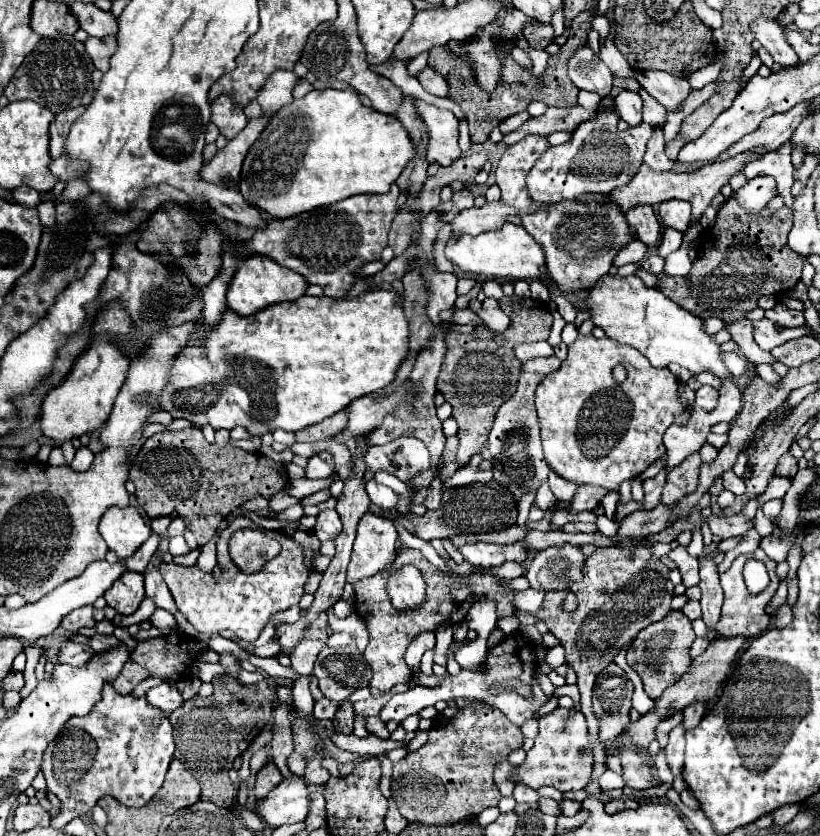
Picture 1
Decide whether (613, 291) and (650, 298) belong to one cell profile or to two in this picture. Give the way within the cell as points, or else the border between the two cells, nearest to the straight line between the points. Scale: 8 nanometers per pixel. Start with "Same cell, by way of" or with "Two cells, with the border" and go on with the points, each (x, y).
Same cell, by way of (632, 299)

